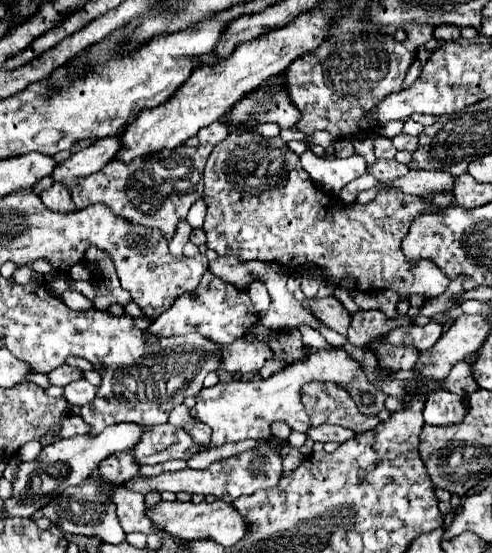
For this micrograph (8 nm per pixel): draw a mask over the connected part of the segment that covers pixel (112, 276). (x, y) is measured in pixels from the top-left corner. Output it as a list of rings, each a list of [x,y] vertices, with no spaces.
[[[89,247],[85,251],[85,265],[89,267],[95,285],[97,285],[97,295],[93,299],[93,305],[101,311],[107,311],[113,303],[119,305],[127,305],[131,303],[129,293],[125,293],[125,289],[119,285],[117,279],[117,271],[113,265],[113,259],[109,253],[105,253],[103,249],[93,249]]]

